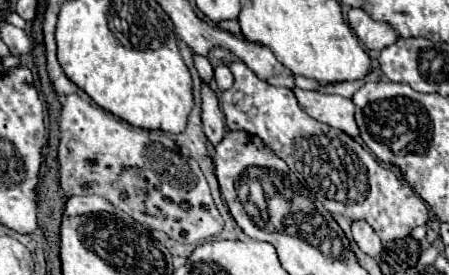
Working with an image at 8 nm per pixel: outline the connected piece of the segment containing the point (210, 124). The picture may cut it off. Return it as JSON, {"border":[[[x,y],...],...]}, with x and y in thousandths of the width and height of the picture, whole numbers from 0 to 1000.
{"border":[[[452,302],[452,324],[448,324],[448,353],[452,353],[452,418],[448,418],[452,425],[452,476],[465,505],[465,520],[474,535],[483,535],[506,484],[501,425],[488,396],[488,367],[483,367],[479,338],[457,302]]]}

